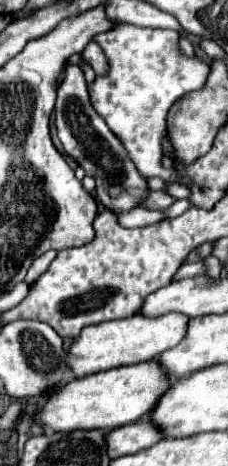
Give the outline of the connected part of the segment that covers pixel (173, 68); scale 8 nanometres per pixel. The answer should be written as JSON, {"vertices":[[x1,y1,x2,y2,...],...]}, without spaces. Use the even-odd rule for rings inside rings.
{"vertices":[[118,25,106,33,100,33,100,47,108,59,108,73,96,77,88,85,88,95,92,101,92,107,108,127,120,137,124,143,130,159,136,163,138,171,144,173,144,177,160,177,164,181,188,185,188,179,178,177,176,169,164,169,162,167,162,139,166,135,166,113,174,105,176,99,180,99,184,93,200,89,206,83,206,77,210,73,210,63,198,59,198,57,186,57,178,49,180,35,172,29,144,29,136,25]]}

